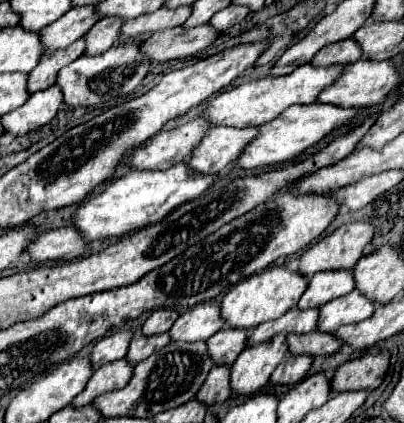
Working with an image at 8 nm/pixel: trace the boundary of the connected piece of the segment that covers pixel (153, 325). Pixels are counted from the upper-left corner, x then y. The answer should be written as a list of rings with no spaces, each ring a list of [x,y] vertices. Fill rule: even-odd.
[[[156,309],[144,323],[142,327],[142,335],[158,335],[158,333],[166,333],[174,321],[178,319],[178,311],[174,309]]]

